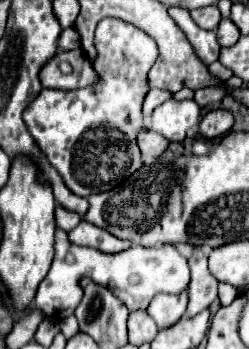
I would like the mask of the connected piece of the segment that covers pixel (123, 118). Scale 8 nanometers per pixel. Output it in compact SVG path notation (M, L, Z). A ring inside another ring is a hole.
M104 18L96 28L96 58L92 66L98 74L96 90L80 88L80 90L50 90L44 88L32 104L24 110L24 124L38 148L48 156L48 162L58 170L64 184L78 196L88 198L96 192L112 190L116 184L122 184L128 176L132 176L142 166L142 154L138 148L138 132L146 128L142 116L142 102L150 92L148 72L158 56L156 42L150 40L148 34L140 32L132 24L124 24L116 18Z

